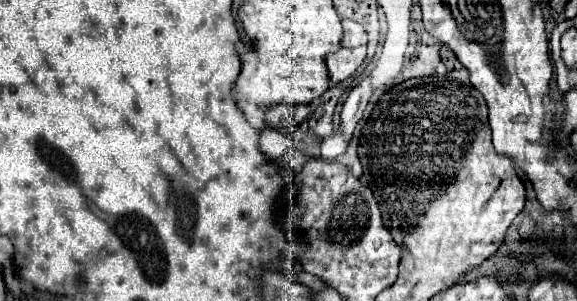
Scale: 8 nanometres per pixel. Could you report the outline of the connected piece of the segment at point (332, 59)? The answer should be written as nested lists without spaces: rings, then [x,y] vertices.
[[[366,47],[340,49],[336,53],[326,55],[326,65],[328,65],[330,79],[334,83],[338,83],[338,81],[344,81],[344,79],[352,77],[354,71],[364,63],[364,57],[366,57]]]

